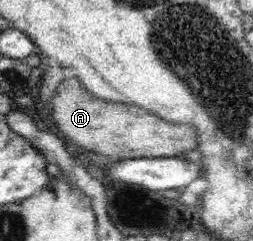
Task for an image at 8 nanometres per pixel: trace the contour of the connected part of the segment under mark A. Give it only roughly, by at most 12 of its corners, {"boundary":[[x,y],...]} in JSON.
{"boundary":[[71,73],[51,104],[60,135],[118,159],[197,149],[194,127],[94,98]]}

